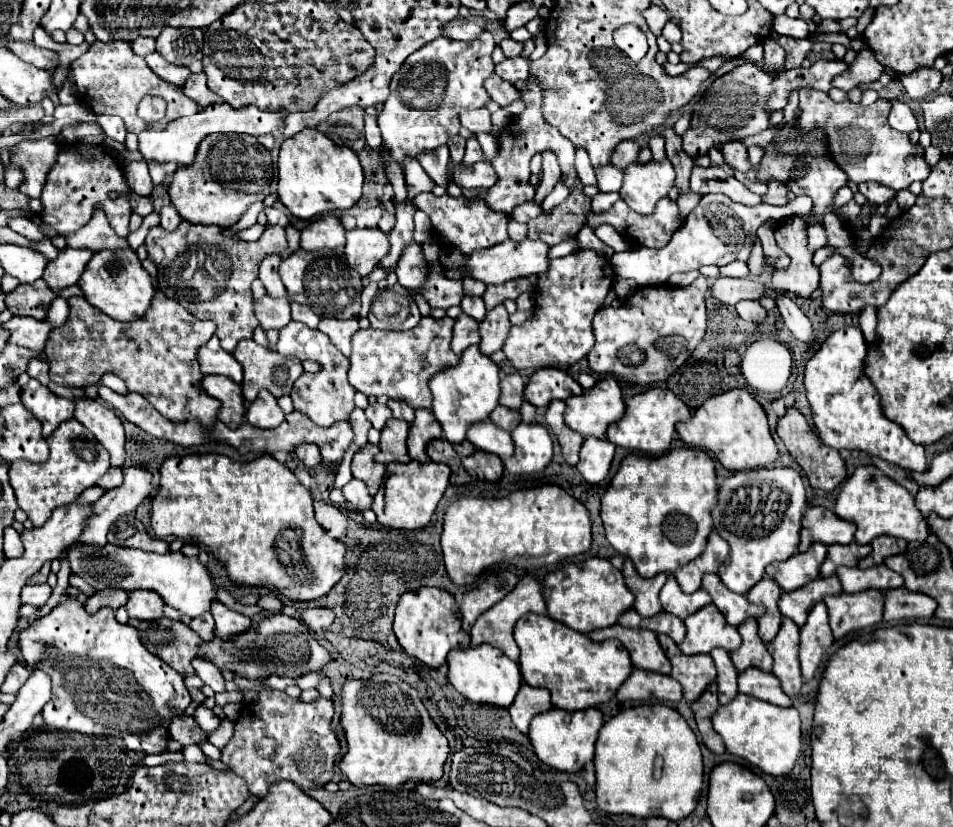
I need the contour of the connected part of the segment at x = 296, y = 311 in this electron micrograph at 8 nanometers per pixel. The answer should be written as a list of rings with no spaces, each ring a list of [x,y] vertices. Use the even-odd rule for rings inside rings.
[[[291,303],[291,309],[293,309],[293,319],[295,319],[295,321],[301,321],[301,323],[305,323],[305,325],[311,327],[311,329],[317,327],[319,317],[317,317],[309,307],[305,307],[305,305],[301,305],[301,303]]]

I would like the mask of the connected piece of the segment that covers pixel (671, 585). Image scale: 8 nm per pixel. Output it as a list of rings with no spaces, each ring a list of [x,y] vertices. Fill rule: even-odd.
[[[669,575],[667,577],[667,583],[661,589],[661,603],[663,603],[663,609],[667,613],[677,615],[679,619],[687,619],[697,609],[709,605],[711,603],[711,597],[703,589],[699,589],[699,591],[695,591],[691,595],[683,593],[681,587],[679,587],[679,583],[675,581],[675,577]]]

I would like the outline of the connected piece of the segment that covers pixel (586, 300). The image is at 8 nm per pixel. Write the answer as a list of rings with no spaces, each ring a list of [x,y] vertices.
[[[579,249],[573,255],[561,257],[561,259],[553,259],[549,271],[545,275],[539,275],[539,279],[537,279],[537,287],[533,291],[533,301],[535,301],[533,315],[523,325],[511,327],[511,331],[505,339],[503,353],[513,363],[513,367],[515,369],[565,367],[565,365],[573,365],[583,359],[593,347],[593,327],[591,327],[593,315],[601,307],[603,299],[607,297],[607,293],[615,281],[613,277],[615,277],[615,273],[613,273],[611,263],[601,259],[597,253],[587,253],[585,249]]]

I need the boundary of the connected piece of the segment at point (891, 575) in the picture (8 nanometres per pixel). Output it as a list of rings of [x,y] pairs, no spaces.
[[[877,565],[871,569],[839,567],[837,577],[841,579],[845,593],[857,593],[857,591],[865,591],[865,589],[885,591],[885,589],[895,589],[895,587],[903,585],[901,575],[897,575],[895,571],[891,571],[885,565]]]

